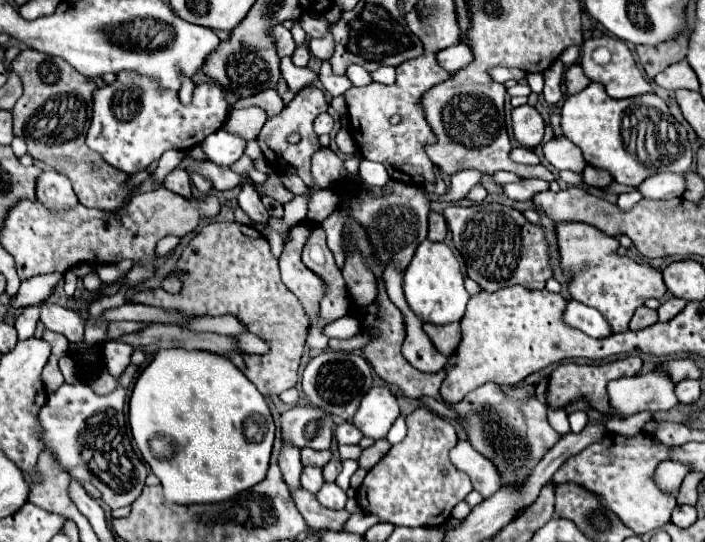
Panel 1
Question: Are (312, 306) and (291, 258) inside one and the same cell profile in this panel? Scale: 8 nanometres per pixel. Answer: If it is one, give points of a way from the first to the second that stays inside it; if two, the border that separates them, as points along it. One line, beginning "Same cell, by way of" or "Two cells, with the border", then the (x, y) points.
Same cell, by way of (312, 303), (291, 270)

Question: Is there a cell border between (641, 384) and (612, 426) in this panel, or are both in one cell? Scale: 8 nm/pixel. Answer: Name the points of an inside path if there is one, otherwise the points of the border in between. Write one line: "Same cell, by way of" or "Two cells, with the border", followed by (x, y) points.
Two cells, with the border (605, 422), (613, 418), (628, 418), (633, 414), (638, 414), (639, 412), (644, 411), (651, 411), (654, 415)

